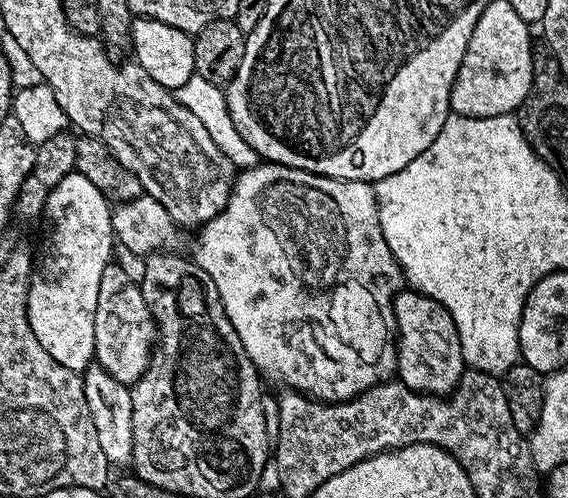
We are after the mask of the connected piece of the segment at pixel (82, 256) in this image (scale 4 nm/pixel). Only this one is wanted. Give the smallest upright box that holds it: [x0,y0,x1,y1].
[27,170,115,373]

